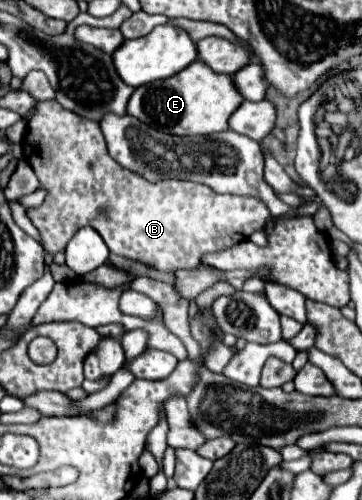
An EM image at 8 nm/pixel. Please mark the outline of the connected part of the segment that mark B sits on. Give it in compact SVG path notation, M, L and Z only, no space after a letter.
M56 100L40 102L36 106L34 118L30 118L24 140L24 158L32 166L34 174L40 180L40 188L46 190L46 200L38 208L26 208L28 218L38 228L42 246L50 254L58 254L66 248L68 240L76 234L76 230L90 226L94 228L110 252L136 260L152 270L178 270L178 268L196 268L202 264L202 256L210 252L220 252L238 242L250 238L252 232L264 230L270 220L270 210L264 202L252 196L236 196L236 194L218 194L204 184L186 182L186 180L164 180L158 184L150 184L138 174L124 170L118 162L114 162L106 152L106 142L100 132L100 124L86 120L70 110L62 108Z

